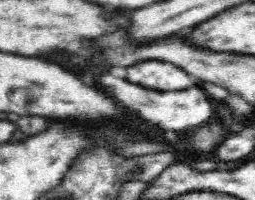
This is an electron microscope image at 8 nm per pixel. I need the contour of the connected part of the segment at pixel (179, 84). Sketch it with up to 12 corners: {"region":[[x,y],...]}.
{"region":[[144,61],[124,79],[158,91],[180,91],[196,81],[180,67]]}

